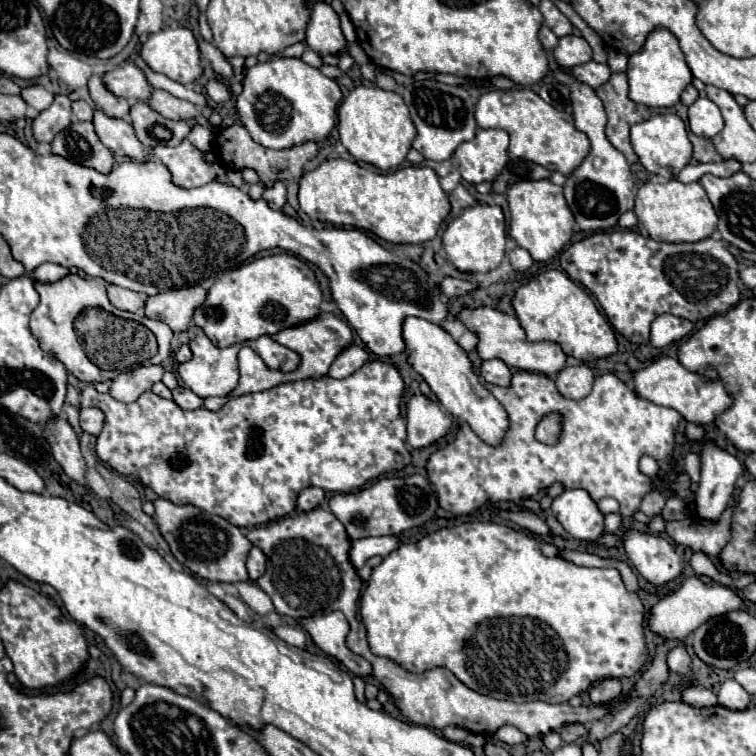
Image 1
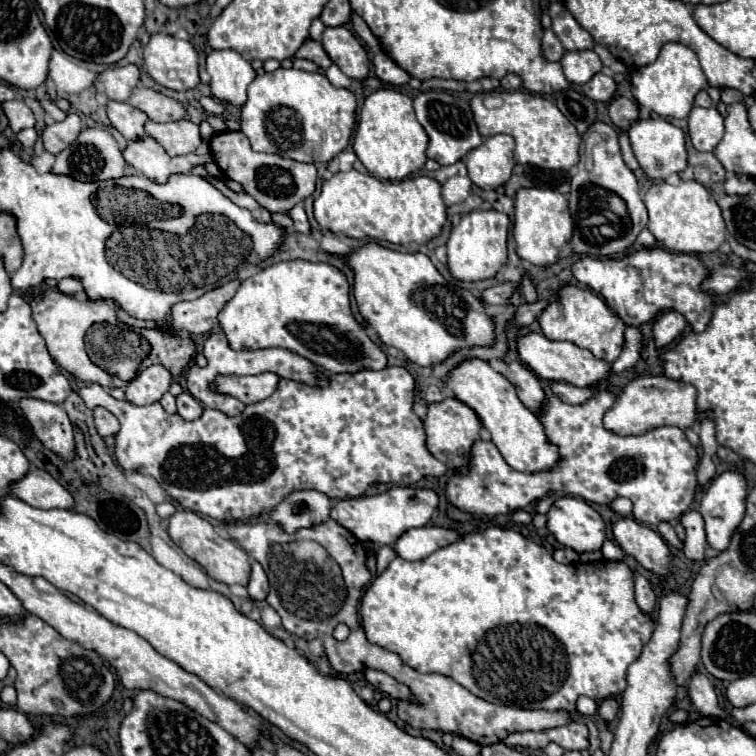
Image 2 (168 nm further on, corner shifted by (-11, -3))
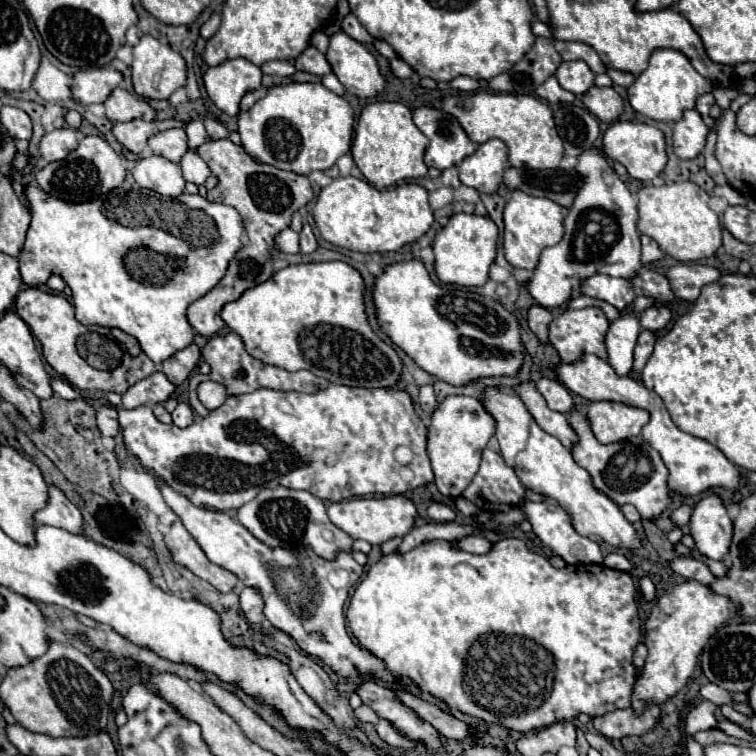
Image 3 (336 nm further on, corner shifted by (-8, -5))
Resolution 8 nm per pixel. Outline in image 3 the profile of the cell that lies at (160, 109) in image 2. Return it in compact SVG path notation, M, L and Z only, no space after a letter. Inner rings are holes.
M116 87L108 99L104 101L106 107L106 117L112 123L122 123L122 121L132 121L132 119L142 119L142 121L154 121L156 111L138 95Z

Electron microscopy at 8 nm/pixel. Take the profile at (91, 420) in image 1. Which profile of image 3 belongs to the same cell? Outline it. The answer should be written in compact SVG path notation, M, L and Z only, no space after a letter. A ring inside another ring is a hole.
M100 407L98 409L98 429L102 435L110 435L110 437L116 437L120 433L116 407Z

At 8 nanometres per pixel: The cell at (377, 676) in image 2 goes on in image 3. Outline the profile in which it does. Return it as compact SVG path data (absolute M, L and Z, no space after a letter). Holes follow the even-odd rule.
M398 693L400 701L404 705L408 705L410 709L414 709L422 719L426 719L440 735L444 737L450 737L450 739L466 739L470 737L470 727L468 723L456 719L452 713L446 713L444 709L436 707L436 705L430 705L410 693Z

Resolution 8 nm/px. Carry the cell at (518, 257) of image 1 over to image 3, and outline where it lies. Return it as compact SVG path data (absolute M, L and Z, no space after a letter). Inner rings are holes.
M540 305L530 307L530 311L528 311L528 325L530 325L530 329L534 331L534 335L538 337L538 341L542 345L548 343L548 337L546 335L548 335L550 321L552 321L552 313L548 309L544 309Z

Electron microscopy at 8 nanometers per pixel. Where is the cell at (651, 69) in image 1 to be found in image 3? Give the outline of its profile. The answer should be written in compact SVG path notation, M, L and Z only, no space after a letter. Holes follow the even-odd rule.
M656 49L650 57L648 69L640 73L632 87L628 87L630 105L656 121L678 121L686 109L692 109L696 97L710 89L710 81L700 77L700 73L690 65L690 61L674 49Z

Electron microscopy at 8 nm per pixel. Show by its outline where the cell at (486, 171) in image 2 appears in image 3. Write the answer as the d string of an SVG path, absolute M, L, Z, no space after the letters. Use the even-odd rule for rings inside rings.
M490 139L460 163L458 177L462 185L474 187L480 193L496 193L506 165L508 147L500 139Z

